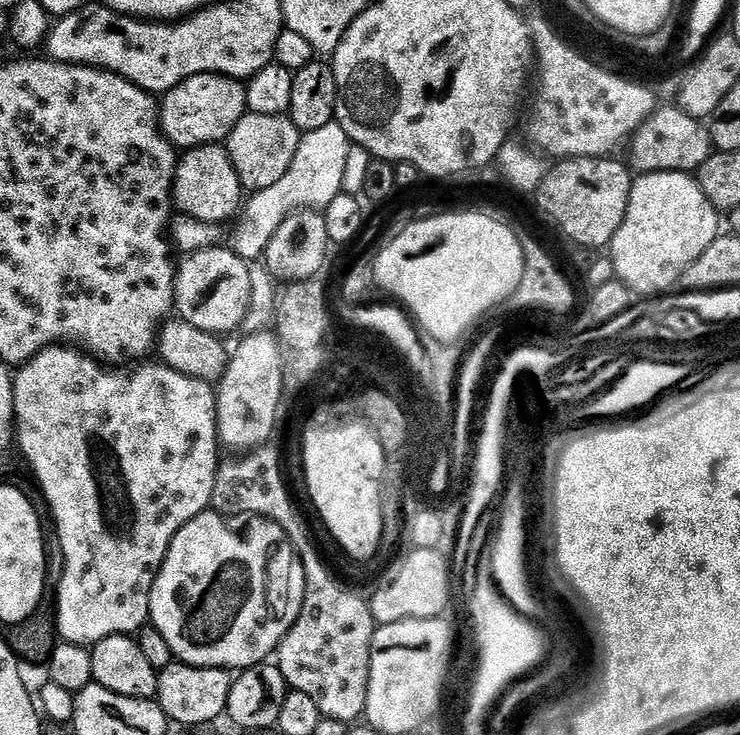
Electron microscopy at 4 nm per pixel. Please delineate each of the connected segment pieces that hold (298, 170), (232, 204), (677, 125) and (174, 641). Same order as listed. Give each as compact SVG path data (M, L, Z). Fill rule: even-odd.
M335 122L322 126L322 130L303 133L298 154L294 154L294 162L290 162L290 170L286 170L286 174L282 174L282 179L274 182L274 186L266 186L266 190L251 193L247 197L242 212L242 236L236 236L230 241L232 251L249 262L259 261L278 226L282 226L288 216L301 210L325 210L330 206L330 202L344 191L342 174L346 171L346 158L353 147L346 130L342 130L342 126Z
M203 144L187 149L176 161L176 173L172 183L172 198L184 216L198 222L226 225L232 215L239 213L246 189L241 186L234 162L224 144Z
M678 106L657 107L647 122L632 135L627 148L631 171L636 174L645 172L692 174L704 165L706 158L710 158L714 151L711 131L701 121L690 118L690 114L686 114Z
M215 510L198 514L198 518L186 522L186 526L174 534L170 550L156 575L148 611L150 624L160 631L166 642L170 642L172 655L179 663L225 670L253 668L275 653L290 627L276 619L268 609L266 582L270 548L268 552L264 544L243 540L228 524L231 523Z

